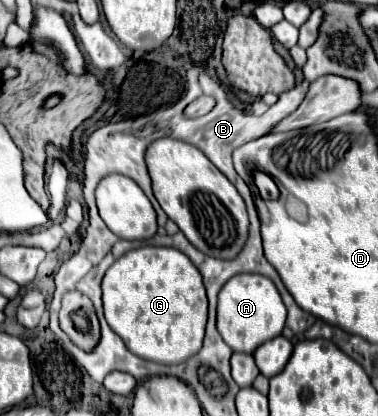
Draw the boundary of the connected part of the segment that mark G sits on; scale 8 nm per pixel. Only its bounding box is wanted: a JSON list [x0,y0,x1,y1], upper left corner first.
[103,246,207,364]

